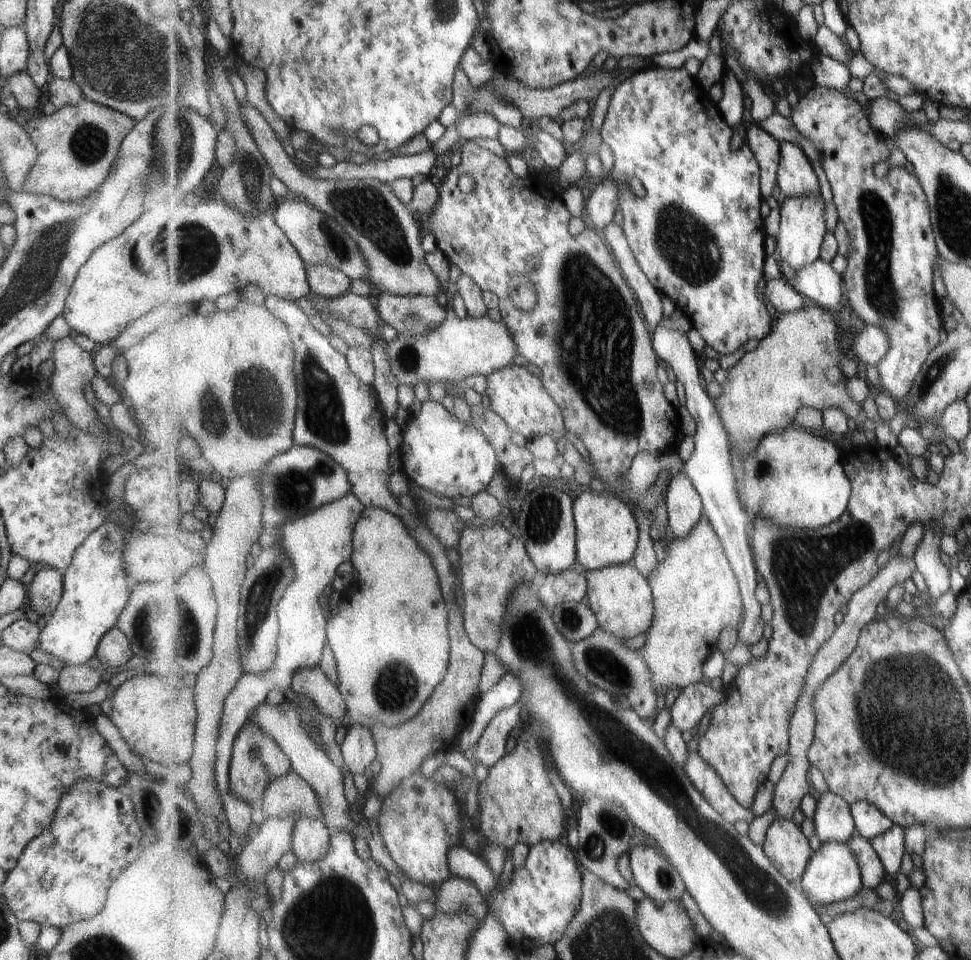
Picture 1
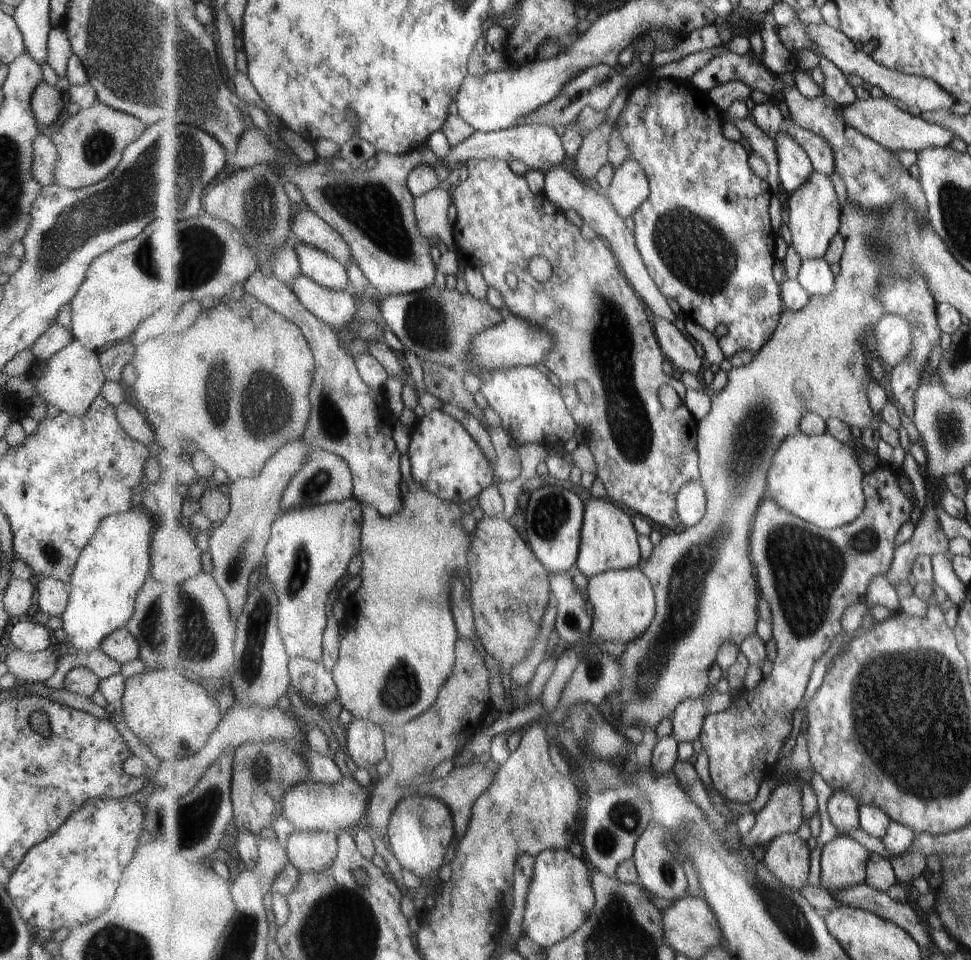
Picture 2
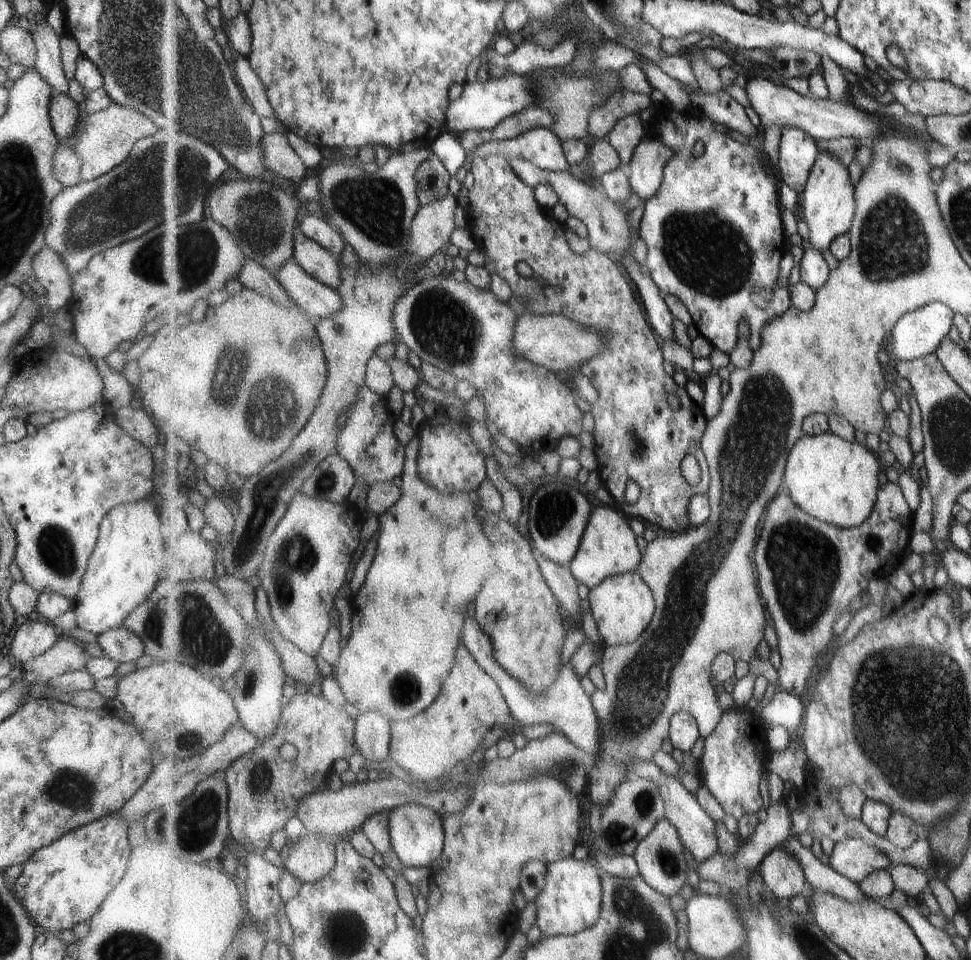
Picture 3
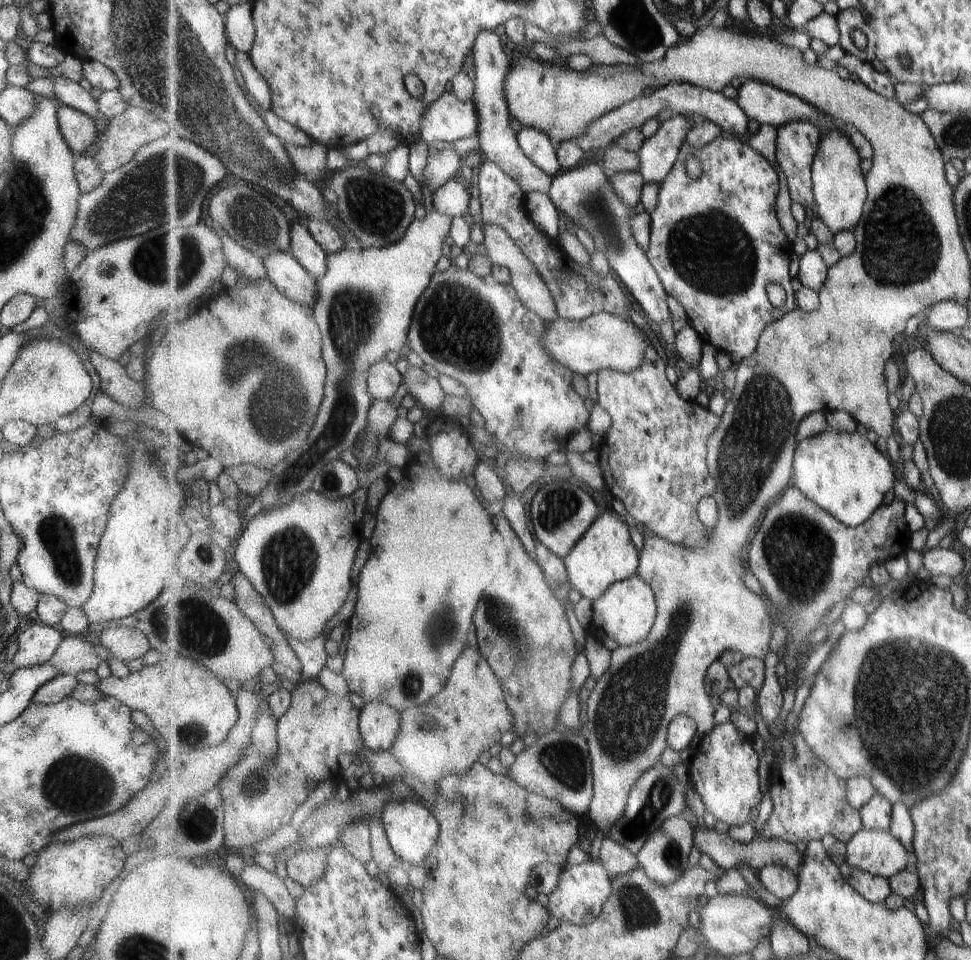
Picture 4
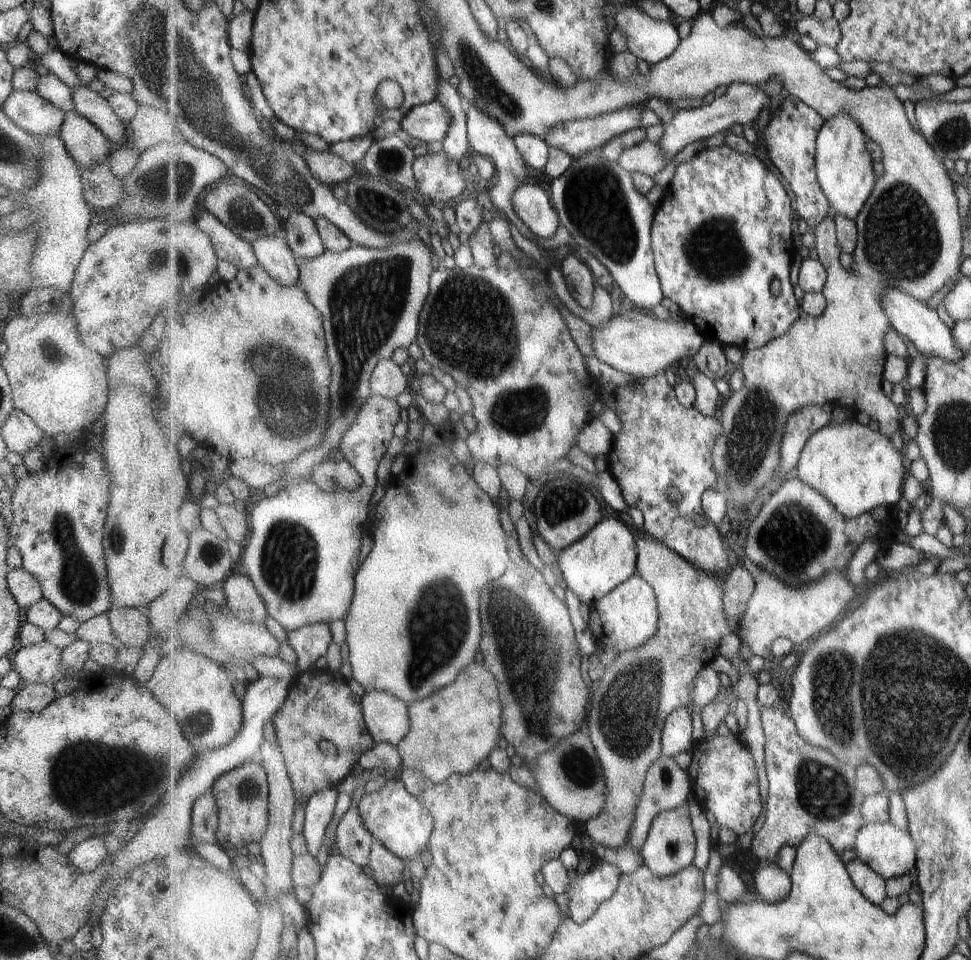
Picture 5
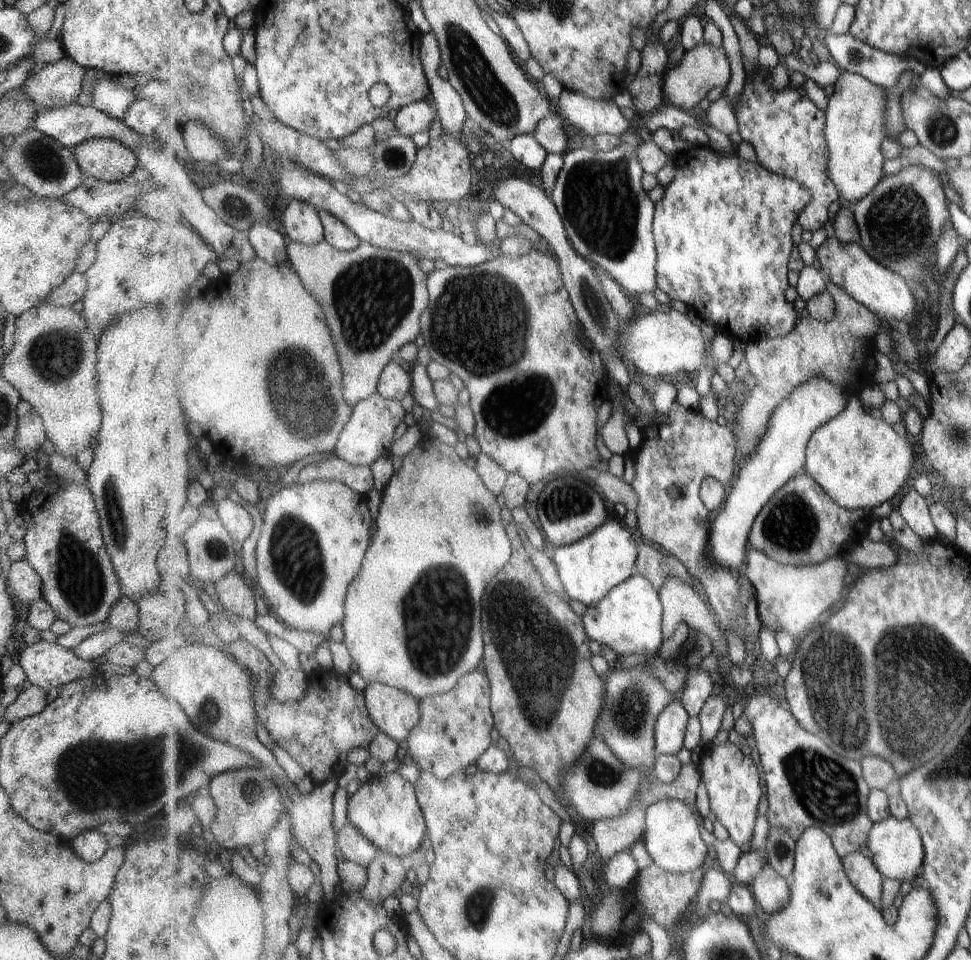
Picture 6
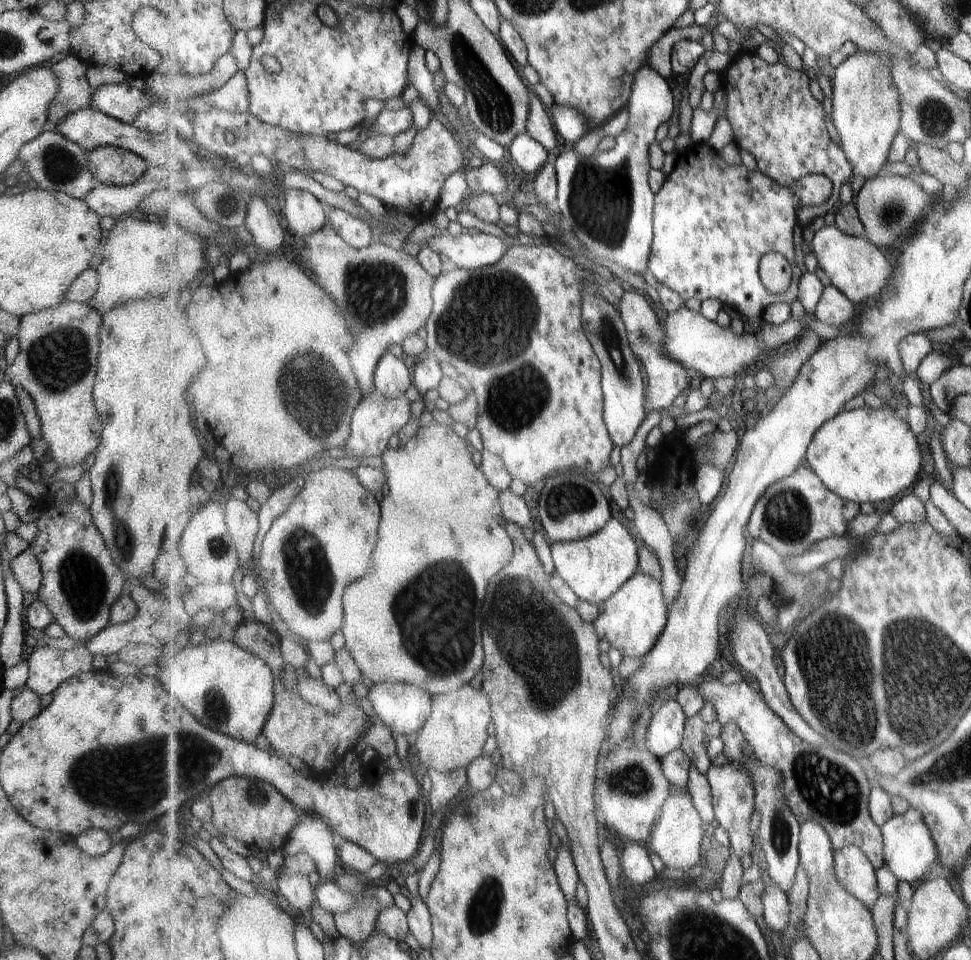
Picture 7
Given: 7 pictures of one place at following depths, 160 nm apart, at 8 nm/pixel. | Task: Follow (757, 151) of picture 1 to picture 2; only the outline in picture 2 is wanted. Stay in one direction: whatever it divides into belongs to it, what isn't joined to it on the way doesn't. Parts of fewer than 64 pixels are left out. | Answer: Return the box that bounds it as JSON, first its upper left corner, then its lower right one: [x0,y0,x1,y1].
[722,112,784,193]

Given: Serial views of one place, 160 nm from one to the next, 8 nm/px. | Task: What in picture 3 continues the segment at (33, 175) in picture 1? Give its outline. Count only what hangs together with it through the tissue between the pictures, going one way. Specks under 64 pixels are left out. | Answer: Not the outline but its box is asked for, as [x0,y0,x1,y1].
[71,102,157,180]

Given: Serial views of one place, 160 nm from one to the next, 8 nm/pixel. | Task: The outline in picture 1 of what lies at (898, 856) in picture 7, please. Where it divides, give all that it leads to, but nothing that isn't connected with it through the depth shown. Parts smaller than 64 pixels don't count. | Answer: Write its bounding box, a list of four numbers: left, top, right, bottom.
[798,841,864,906]

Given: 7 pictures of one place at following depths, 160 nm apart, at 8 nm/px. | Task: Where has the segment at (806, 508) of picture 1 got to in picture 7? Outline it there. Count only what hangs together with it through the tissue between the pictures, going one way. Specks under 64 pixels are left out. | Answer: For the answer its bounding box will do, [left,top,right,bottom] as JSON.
[806,402,923,504]

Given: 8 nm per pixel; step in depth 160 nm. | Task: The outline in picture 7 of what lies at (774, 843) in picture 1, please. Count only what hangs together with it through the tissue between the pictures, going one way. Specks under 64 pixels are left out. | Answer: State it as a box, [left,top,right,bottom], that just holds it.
[762,881,790,935]

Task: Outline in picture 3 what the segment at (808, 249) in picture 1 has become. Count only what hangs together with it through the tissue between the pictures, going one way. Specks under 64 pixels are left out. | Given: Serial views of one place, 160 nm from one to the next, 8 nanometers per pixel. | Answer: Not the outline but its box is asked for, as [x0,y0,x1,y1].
[800,151,858,250]

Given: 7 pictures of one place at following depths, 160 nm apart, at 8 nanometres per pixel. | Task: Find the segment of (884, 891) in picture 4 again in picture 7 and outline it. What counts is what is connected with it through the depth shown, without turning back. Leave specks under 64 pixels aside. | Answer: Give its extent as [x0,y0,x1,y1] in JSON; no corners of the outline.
[834,845,880,909]

